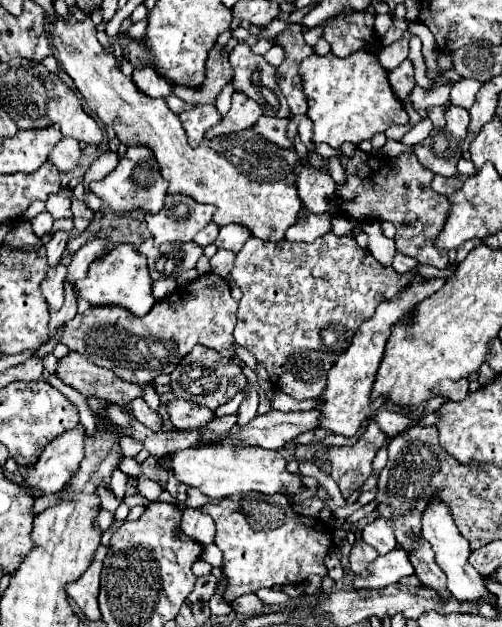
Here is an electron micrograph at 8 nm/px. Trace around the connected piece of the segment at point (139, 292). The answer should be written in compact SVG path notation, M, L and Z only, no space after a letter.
M117 244L105 256L93 260L87 276L77 282L79 296L85 298L91 306L101 306L101 304L123 306L135 316L145 316L153 308L155 298L153 298L151 286L153 286L153 280L147 272L145 256L141 256L133 244Z

